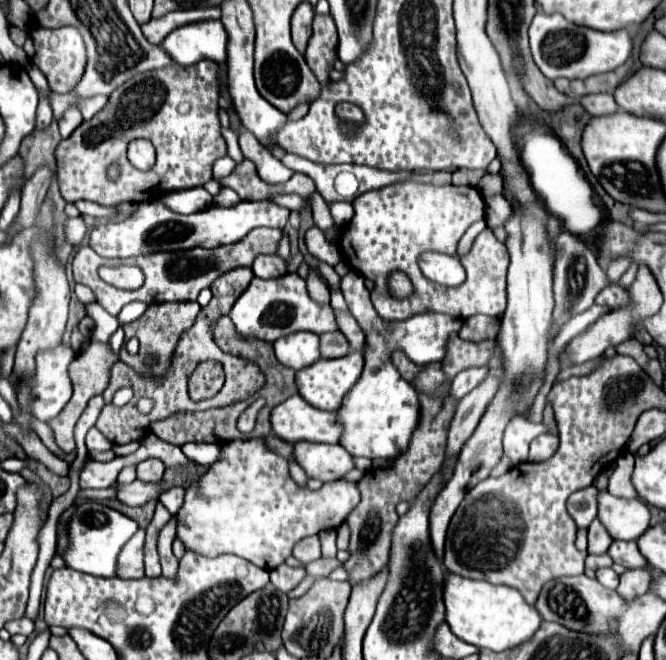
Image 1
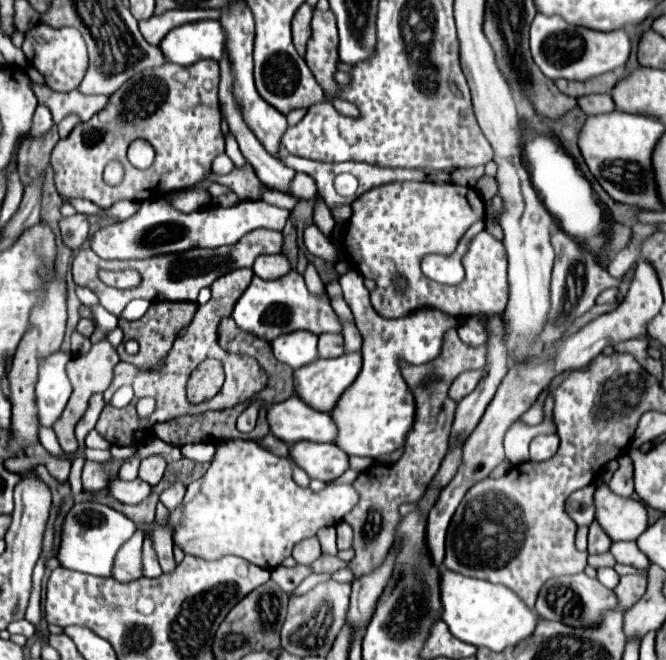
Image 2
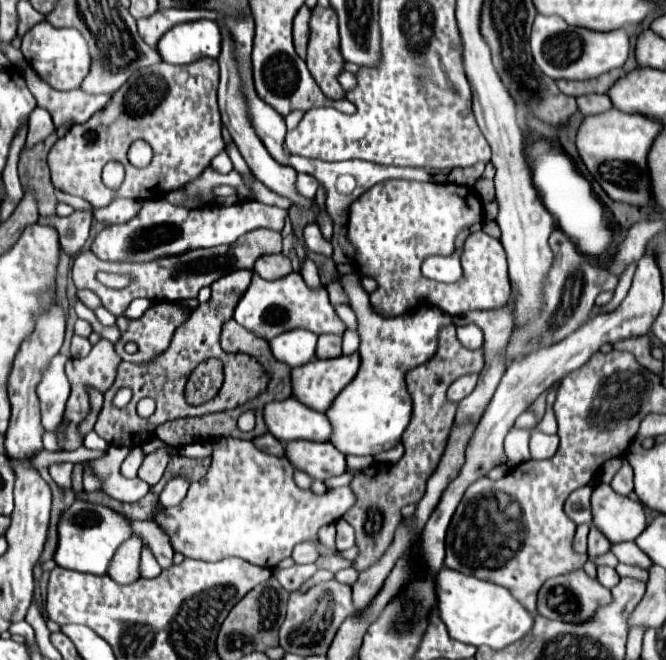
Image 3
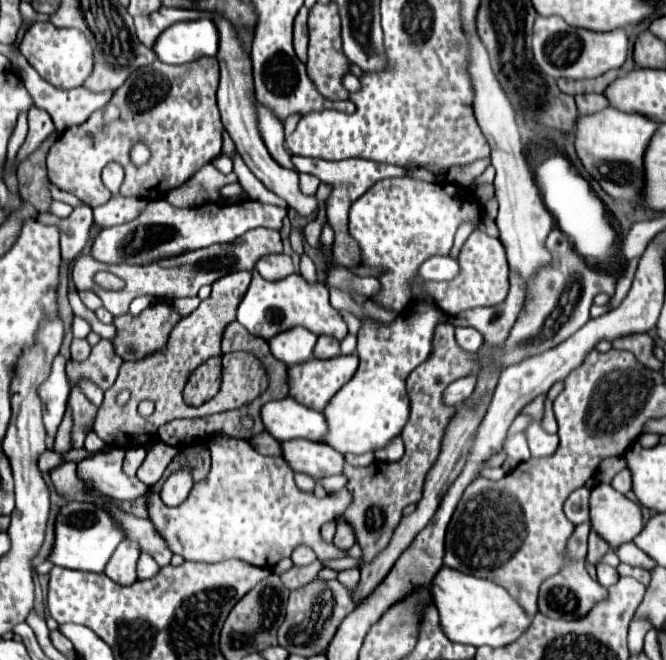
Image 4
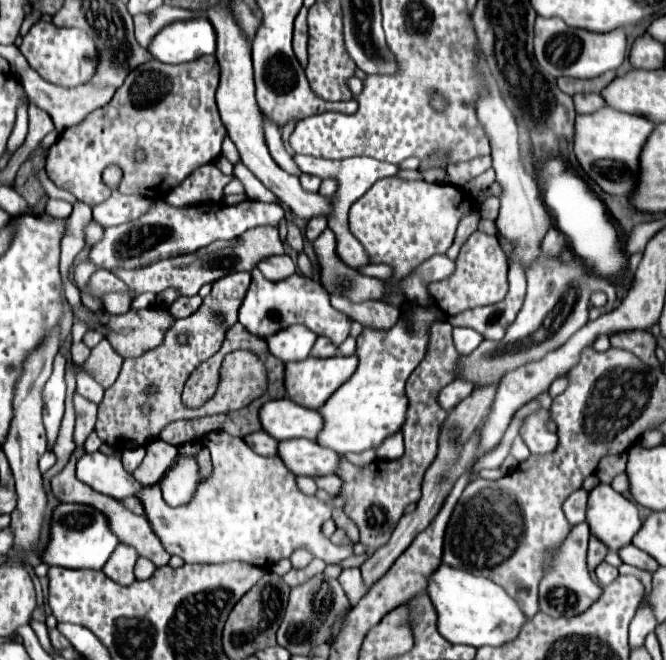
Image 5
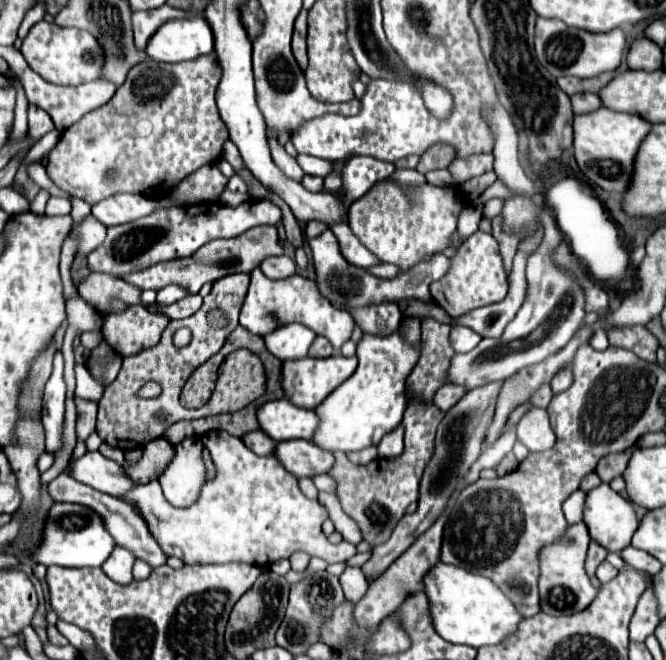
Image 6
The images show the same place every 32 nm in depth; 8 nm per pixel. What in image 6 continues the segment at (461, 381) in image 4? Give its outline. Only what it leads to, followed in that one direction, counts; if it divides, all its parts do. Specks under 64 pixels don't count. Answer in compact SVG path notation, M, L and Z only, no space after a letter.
M442 386L440 390L436 390L436 394L434 394L434 404L436 404L436 408L440 408L442 412L448 412L462 396L466 394L466 390L464 388L460 388L460 386Z

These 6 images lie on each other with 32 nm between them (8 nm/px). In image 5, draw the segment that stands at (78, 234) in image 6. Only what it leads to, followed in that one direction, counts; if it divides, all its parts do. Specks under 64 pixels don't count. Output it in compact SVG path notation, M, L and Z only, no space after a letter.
M90 220L84 228L84 242L86 242L84 248L90 250L94 244L98 244L102 240L102 236L104 236L104 228L96 220Z

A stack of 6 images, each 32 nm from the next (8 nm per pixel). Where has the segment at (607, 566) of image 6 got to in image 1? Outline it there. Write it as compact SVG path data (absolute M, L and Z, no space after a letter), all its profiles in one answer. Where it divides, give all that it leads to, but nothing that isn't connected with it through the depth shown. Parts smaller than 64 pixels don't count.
M600 568L600 570L596 570L596 580L602 586L610 588L610 590L616 590L616 586L618 586L618 574L612 568Z

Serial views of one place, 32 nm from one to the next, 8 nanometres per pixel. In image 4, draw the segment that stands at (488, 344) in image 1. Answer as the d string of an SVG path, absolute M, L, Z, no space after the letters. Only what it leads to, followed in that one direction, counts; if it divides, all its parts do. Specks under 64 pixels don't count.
M448 322L438 324L434 330L432 352L428 360L424 360L424 364L412 370L412 374L406 380L406 390L410 398L410 418L402 430L406 446L404 456L398 462L374 460L366 468L356 468L344 462L342 474L348 478L346 488L352 494L352 504L348 506L344 516L356 528L356 542L362 546L362 564L372 560L376 552L386 548L388 540L394 534L394 528L402 518L402 510L408 504L416 504L420 500L424 476L428 468L432 468L432 464L436 462L436 456L440 454L440 440L454 412L454 408L444 406L442 392L450 382L458 380L460 376L466 376L472 370L472 366L476 366L476 356L460 352L460 348L456 348L454 326Z

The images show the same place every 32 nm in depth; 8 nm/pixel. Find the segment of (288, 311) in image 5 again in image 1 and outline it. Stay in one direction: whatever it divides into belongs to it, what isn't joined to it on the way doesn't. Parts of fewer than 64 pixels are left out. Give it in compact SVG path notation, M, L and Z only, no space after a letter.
M296 272L272 280L254 278L250 286L244 290L244 294L236 300L234 308L230 310L230 318L240 334L256 336L266 342L274 342L280 336L288 336L300 330L308 330L314 334L338 330L334 310L328 304L314 302L306 290L304 278L300 278Z

